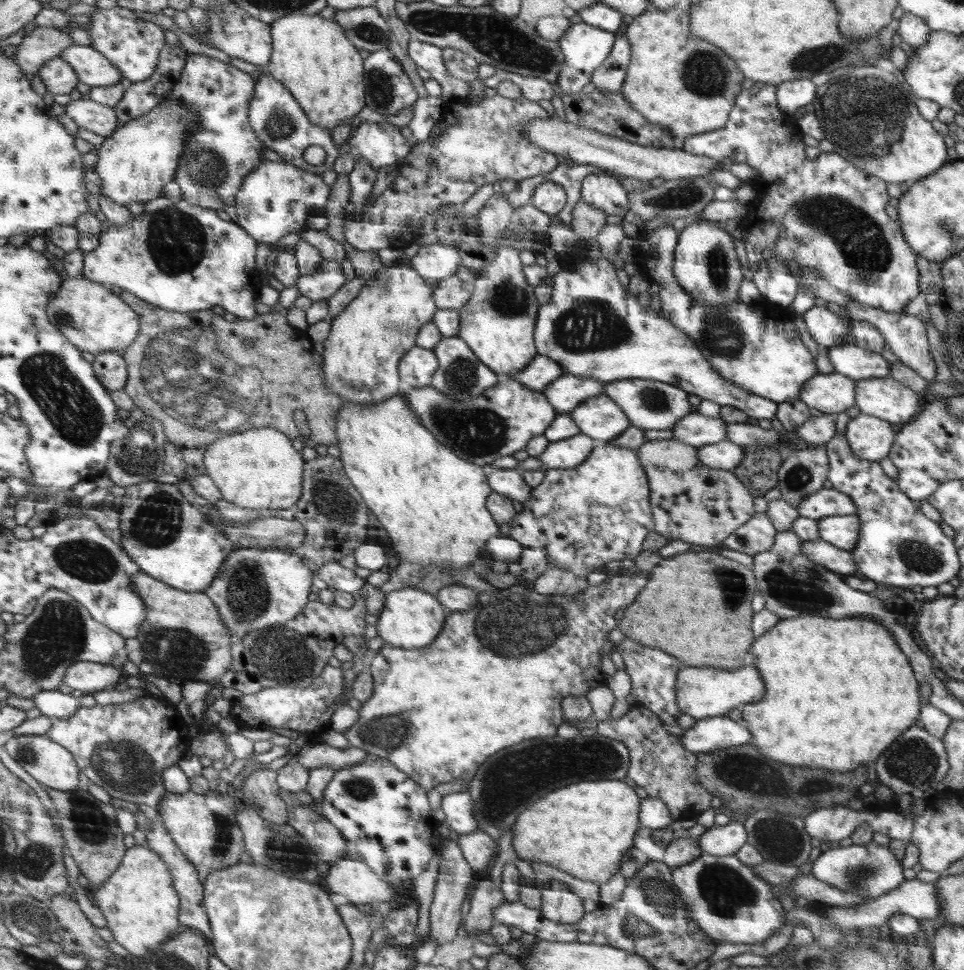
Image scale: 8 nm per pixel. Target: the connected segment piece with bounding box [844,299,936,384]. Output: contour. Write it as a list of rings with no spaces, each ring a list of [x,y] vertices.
[[[848,301],[848,305],[844,308],[850,316],[850,320],[858,320],[858,322],[868,322],[873,324],[885,335],[885,343],[890,346],[890,351],[898,356],[899,360],[904,365],[914,369],[920,376],[924,377],[929,384],[934,383],[936,380],[936,364],[932,353],[928,347],[928,336],[926,335],[926,326],[922,319],[914,315],[902,312],[886,312],[868,304],[861,302]]]

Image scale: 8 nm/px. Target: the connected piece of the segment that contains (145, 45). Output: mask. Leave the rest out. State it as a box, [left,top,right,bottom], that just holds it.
[83,5,169,82]

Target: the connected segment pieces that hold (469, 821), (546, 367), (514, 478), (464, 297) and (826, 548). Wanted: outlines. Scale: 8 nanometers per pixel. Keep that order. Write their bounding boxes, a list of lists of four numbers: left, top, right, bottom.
[[442,790,480,835],[502,355,566,391],[489,469,532,502],[436,276,474,309],[802,540,856,577]]

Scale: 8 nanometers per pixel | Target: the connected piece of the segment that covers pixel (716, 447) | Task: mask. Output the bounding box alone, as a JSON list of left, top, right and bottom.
[698,439,744,471]

